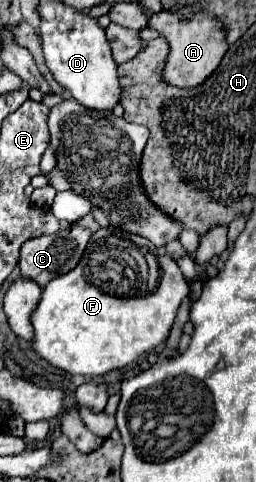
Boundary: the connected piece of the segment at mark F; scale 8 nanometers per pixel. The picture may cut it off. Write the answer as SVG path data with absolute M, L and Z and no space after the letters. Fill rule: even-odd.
M100 228L92 234L80 264L72 272L50 280L42 290L42 300L32 314L36 332L32 348L52 366L64 372L82 376L104 376L110 370L124 368L136 362L142 354L148 354L162 346L170 334L180 304L184 302L184 298L188 298L188 292L188 282L184 280L178 264L170 256L166 256L162 248L156 248L142 236L128 234L122 228ZM152 256L156 256L160 266L160 278L156 282L148 266L148 258Z

